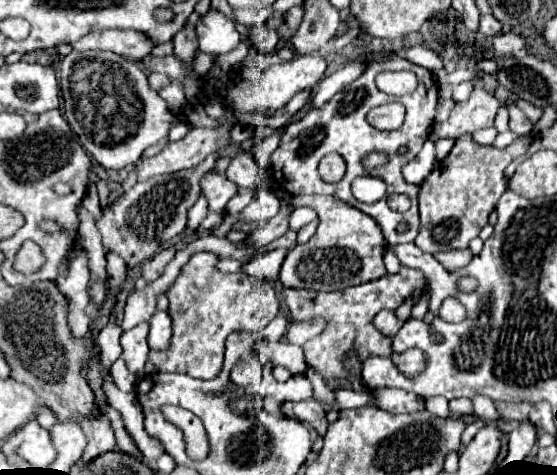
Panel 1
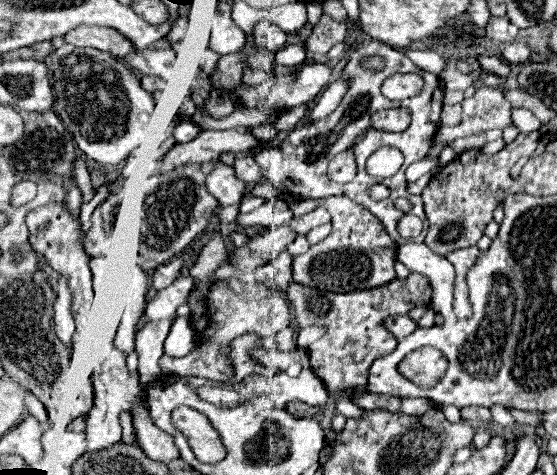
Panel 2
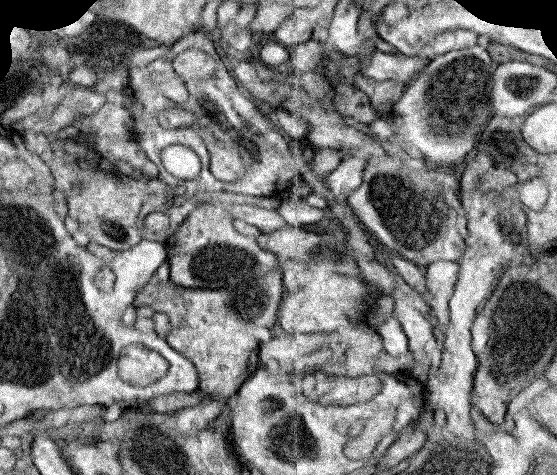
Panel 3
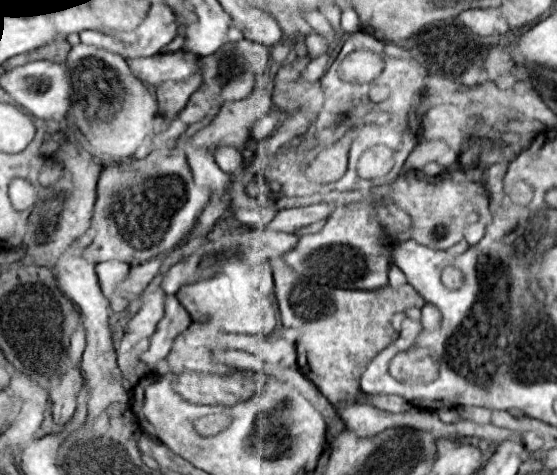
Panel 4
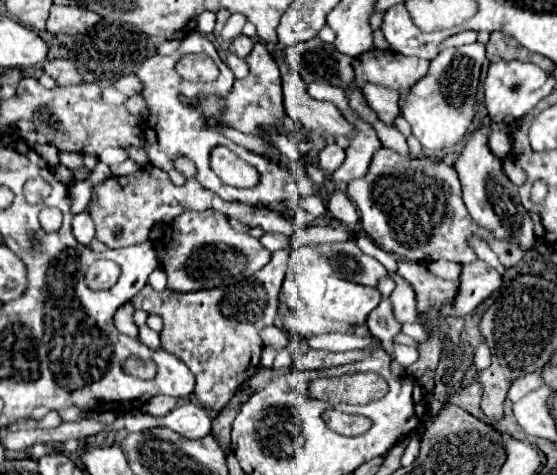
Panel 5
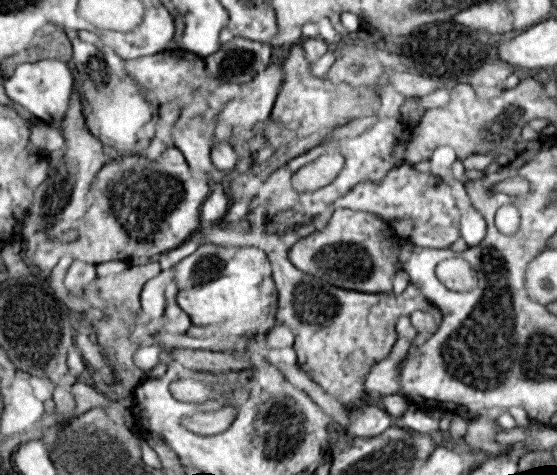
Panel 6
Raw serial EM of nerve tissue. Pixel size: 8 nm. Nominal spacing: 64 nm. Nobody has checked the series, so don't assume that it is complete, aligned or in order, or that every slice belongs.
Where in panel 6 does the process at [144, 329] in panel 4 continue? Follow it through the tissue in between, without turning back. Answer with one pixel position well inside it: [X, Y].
[153, 297]

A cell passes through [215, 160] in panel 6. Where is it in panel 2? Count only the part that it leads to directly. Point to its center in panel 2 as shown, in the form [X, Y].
[247, 168]

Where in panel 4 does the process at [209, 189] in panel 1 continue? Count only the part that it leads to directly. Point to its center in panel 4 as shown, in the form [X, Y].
[206, 171]

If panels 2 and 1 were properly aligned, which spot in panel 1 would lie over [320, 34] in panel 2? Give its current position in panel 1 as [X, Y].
[312, 32]

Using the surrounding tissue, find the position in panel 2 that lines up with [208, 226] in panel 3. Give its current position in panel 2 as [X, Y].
[357, 228]

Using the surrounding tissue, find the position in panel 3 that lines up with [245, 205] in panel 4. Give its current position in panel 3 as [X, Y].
[311, 205]

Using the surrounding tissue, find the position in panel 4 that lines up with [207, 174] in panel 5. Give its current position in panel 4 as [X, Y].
[349, 174]

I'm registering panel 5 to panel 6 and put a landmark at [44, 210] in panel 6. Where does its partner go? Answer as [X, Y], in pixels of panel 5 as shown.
[512, 210]

